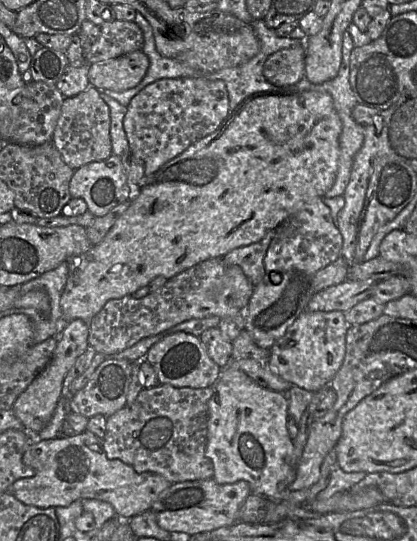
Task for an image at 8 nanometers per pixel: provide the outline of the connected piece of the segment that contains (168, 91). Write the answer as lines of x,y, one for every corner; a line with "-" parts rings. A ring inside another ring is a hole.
164,78
150,83
131,99
123,128
130,152
142,160
148,177
190,145
216,131
229,114
228,91
222,80

